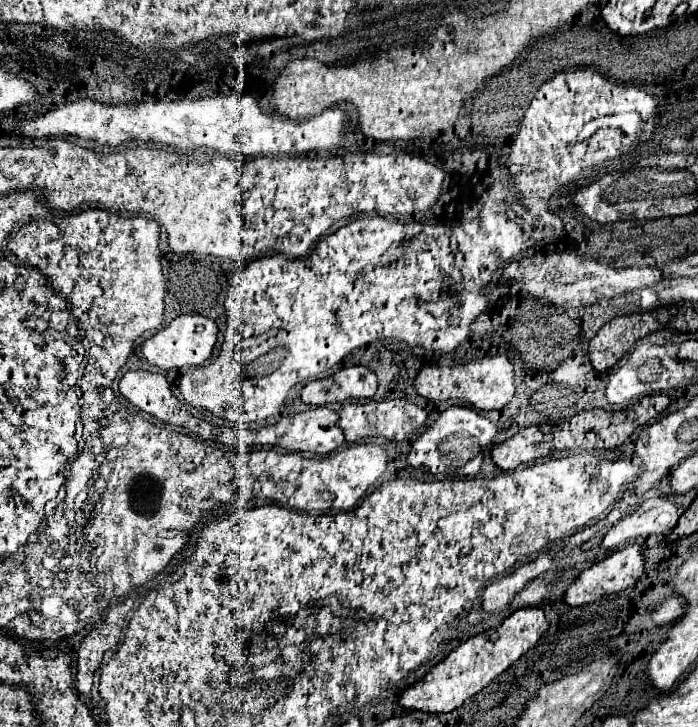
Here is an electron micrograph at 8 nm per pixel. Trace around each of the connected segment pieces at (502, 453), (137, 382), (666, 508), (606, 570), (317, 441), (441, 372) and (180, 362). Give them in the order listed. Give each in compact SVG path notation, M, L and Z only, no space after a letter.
M527 427L513 435L511 439L495 445L491 449L491 459L499 469L511 471L517 469L519 465L547 457L549 453L551 443L545 439L545 433L541 433L539 427Z
M129 371L129 373L125 373L123 379L119 381L119 393L121 393L131 405L135 405L135 407L139 407L141 411L145 411L145 413L157 417L159 421L165 421L165 423L169 423L169 425L183 427L183 429L195 433L197 437L201 437L201 439L205 439L205 441L213 439L213 425L207 423L207 421L201 421L201 419L193 417L193 415L179 403L179 399L171 395L171 393L173 393L173 391L171 391L171 385L169 385L167 377L161 375L161 373Z
M650 498L642 504L608 531L601 542L602 549L615 547L643 534L667 535L677 525L677 507L667 498Z
M629 545L621 551L615 551L611 553L607 559L599 561L599 563L593 563L589 569L585 569L565 591L563 595L563 603L567 603L569 607L579 607L579 605L585 605L589 601L595 601L599 599L601 595L607 595L607 593L617 593L621 589L627 589L631 585L635 585L635 581L643 575L643 553L641 553L641 547L637 545Z
M317 407L305 413L287 415L279 423L263 427L259 431L245 431L245 445L271 445L283 447L287 451L309 451L309 453L331 453L343 445L345 437L337 425L339 415L327 407Z
M495 355L467 361L455 367L423 367L415 379L415 389L429 401L457 399L475 409L503 409L515 393L513 365L507 355Z
M181 315L173 319L163 331L151 335L143 343L143 357L161 369L179 369L189 365L201 365L213 351L217 341L217 325L203 315Z

